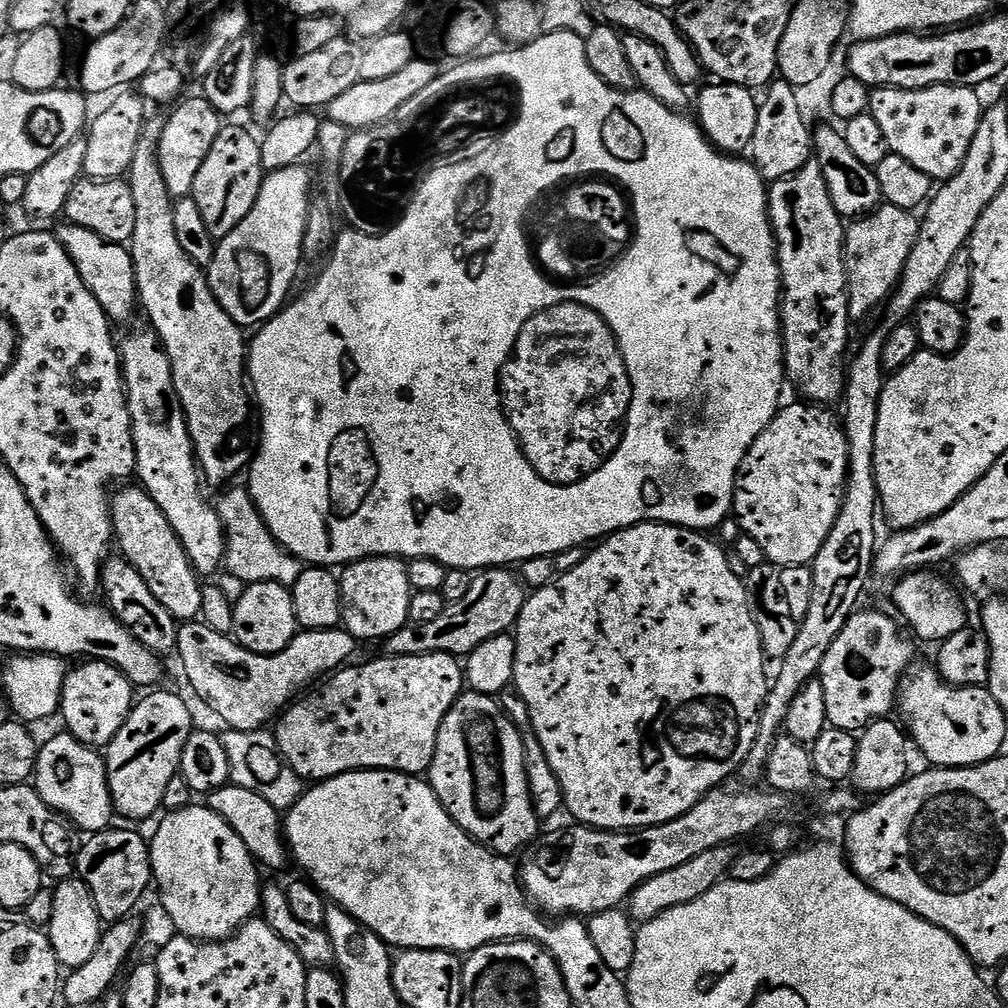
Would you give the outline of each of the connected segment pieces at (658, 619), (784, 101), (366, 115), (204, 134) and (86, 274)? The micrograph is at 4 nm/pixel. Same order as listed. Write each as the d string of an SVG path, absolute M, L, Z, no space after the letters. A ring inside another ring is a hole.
M649 522L649 523L646 523L646 524L635 524L635 526L633 526L633 527L632 527L632 528L625 528L625 529L624 529L624 531L622 531L622 532L614 532L614 533L612 533L612 535L611 535L611 536L609 536L609 537L607 537L607 539L605 539L605 540L604 540L604 541L603 541L603 542L600 542L600 543L597 543L597 544L596 544L596 545L595 545L595 547L593 547L593 548L592 548L592 549L591 549L591 551L592 551L592 550L593 550L593 552L591 552L591 551L589 551L589 552L588 552L588 553L587 553L587 555L585 555L585 558L584 558L584 561L583 561L583 562L581 562L581 563L580 563L580 564L579 564L579 565L578 565L578 566L574 566L574 570L570 570L570 571L569 571L569 572L565 572L565 573L564 573L564 575L563 575L563 576L560 576L560 577L559 577L559 578L558 578L558 579L557 579L557 580L555 580L555 581L554 581L554 582L553 582L553 584L547 584L547 586L545 586L545 587L544 587L544 588L538 588L538 589L535 589L535 591L533 591L533 592L532 592L532 593L531 593L531 595L529 595L529 596L528 596L528 597L527 597L527 599L525 599L525 602L524 602L524 609L523 609L523 610L522 610L522 614L521 614L521 615L520 615L520 617L519 617L519 618L518 618L518 619L516 619L516 627L515 627L515 629L514 629L514 635L515 635L515 638L516 638L516 661L515 661L515 662L514 662L514 687L515 687L515 689L516 689L516 691L517 691L517 692L519 692L519 694L520 694L520 696L521 696L521 697L522 697L522 699L524 699L524 701L525 701L525 702L526 702L526 706L527 706L527 707L528 707L528 713L529 713L529 714L530 714L530 718L531 718L531 719L532 719L532 730L533 730L533 732L535 732L535 734L536 734L536 737L537 737L537 738L538 738L538 742L539 742L539 743L540 743L540 745L541 745L541 746L542 746L542 750L543 750L543 751L544 751L544 753L545 753L545 754L546 754L546 758L547 758L547 759L548 759L548 761L549 761L549 762L550 762L550 770L554 770L554 774L555 774L555 775L556 775L556 777L557 777L557 778L558 778L558 782L559 782L559 783L560 783L560 785L561 785L561 786L562 786L562 790L563 790L563 791L564 791L564 808L565 808L565 809L566 809L566 812L569 812L569 814L570 814L570 815L572 815L572 816L573 816L573 818L574 818L574 819L576 819L576 820L573 820L573 821L576 821L576 822L579 822L579 823L580 823L580 824L581 824L581 825L584 825L584 826L587 826L587 827L590 827L590 828L599 828L599 829L601 829L601 830L603 830L603 831L606 831L606 832L626 832L626 831L629 831L629 830L639 830L639 829L642 829L642 828L653 828L653 827L654 827L654 826L658 826L658 825L659 825L659 824L665 824L665 823L666 823L666 822L670 822L670 821L671 821L671 820L673 820L673 819L674 819L674 818L678 818L678 817L679 817L679 816L681 816L681 815L682 815L682 814L686 814L686 813L687 813L687 812L689 812L689 810L691 810L691 808L692 808L692 807L694 807L694 806L695 806L695 805L696 805L696 804L697 804L697 803L698 803L698 801L700 801L700 800L701 800L701 799L702 799L702 797L703 797L703 796L707 796L707 795L708 795L708 793L709 793L709 792L711 792L711 791L712 791L712 789L714 789L714 788L719 788L719 787L721 787L721 785L723 785L723 784L724 784L724 783L725 783L725 781L727 781L727 780L724 780L724 779L726 779L726 778L727 778L727 776L733 776L733 777L735 777L735 776L736 776L736 775L737 775L737 772L738 772L738 769L739 769L739 767L740 767L740 765L741 765L741 764L743 764L743 763L744 763L744 760L745 760L745 758L747 758L747 757L748 757L748 755L749 755L749 754L750 754L750 750L751 750L751 749L752 749L752 748L753 748L753 746L755 746L755 744L756 744L756 735L757 735L757 734L758 734L758 726L759 726L759 725L760 725L760 712L761 712L761 711L762 711L762 710L763 710L763 708L764 708L764 700L765 700L765 698L766 698L766 697L767 697L767 696L768 696L768 690L769 690L769 687L770 687L770 680L769 680L769 677L767 677L767 678L766 678L766 677L764 677L764 664L765 664L765 665L766 665L766 657L765 657L765 654L764 654L764 647L763 647L763 646L762 646L762 642L761 642L761 641L760 641L760 635L759 635L759 634L758 634L758 626L757 626L757 625L756 625L756 623L755 623L755 622L754 622L754 614L753 614L753 613L752 613L752 611L751 611L751 610L750 610L750 602L749 602L749 601L748 601L748 590L747 590L747 587L746 587L746 584L745 584L745 581L744 581L744 580L743 580L743 579L741 579L741 577L740 577L740 580L739 580L739 578L738 578L738 577L736 577L736 572L735 572L735 570L734 570L734 569L732 569L732 564L733 564L733 561L732 561L732 560L731 560L731 559L730 559L730 556L729 556L729 560L730 560L730 561L728 561L728 556L727 556L727 554L726 554L726 553L724 553L724 552L723 552L723 550L724 550L724 551L725 551L725 549L724 549L724 548L723 548L723 547L721 547L721 545L720 545L720 544L719 544L719 543L717 543L717 541L716 541L716 540L715 540L715 539L713 539L713 540L714 540L714 541L712 541L712 540L707 540L707 538L706 538L706 537L704 537L704 536L707 536L707 535L705 535L705 533L704 533L704 532L703 532L703 531L700 531L700 530L693 530L693 529L690 529L690 528L679 528L679 526L678 526L678 525L676 525L676 524L658 524L658 523L655 523L655 522Z
M780 78L768 84L764 94L757 110L757 125L750 147L750 160L756 165L765 182L775 182L793 176L813 159L814 136L798 111L795 87Z
M417 58L411 60L402 70L397 70L387 78L381 78L378 82L359 80L350 90L345 90L330 102L326 109L326 115L340 128L347 130L363 130L387 125L391 116L399 117L404 107L416 94L421 93L431 83L436 83L438 68L435 68L428 60Z
M200 94L189 100L181 99L172 109L172 117L164 124L158 158L162 166L162 176L166 178L166 190L170 190L174 198L188 198L194 190L194 178L198 178L198 170L202 170L206 154L210 154L210 146L214 146L214 138L218 138L222 116Z
M67 222L61 224L60 229L55 229L54 235L70 254L78 274L82 274L82 282L86 282L90 294L98 298L98 306L102 306L113 325L126 323L135 312L138 312L136 275L131 251L123 244L115 244L94 234L94 230L86 230L86 226Z

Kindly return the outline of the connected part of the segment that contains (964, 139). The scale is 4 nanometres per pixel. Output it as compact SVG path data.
M932 85L924 89L878 88L872 92L870 115L886 134L889 153L906 158L933 182L948 180L962 166L978 131L982 111L975 87Z

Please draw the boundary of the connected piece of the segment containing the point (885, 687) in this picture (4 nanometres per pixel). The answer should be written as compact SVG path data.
M853 612L838 638L834 638L834 646L826 650L818 673L822 690L826 690L829 725L856 734L873 720L887 717L891 713L888 711L897 707L902 677L913 667L915 656L915 646L900 633L899 626L886 613Z

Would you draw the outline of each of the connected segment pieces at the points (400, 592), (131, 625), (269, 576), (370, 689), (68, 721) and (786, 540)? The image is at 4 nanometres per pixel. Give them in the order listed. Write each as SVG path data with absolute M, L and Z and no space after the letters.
M371 556L369 560L359 560L347 565L339 573L339 578L342 627L357 642L383 642L408 623L413 591L408 581L408 566L403 559L394 556Z
M112 558L105 563L102 573L102 592L103 588L104 596L108 599L107 607L112 615L118 617L122 626L126 626L126 630L130 630L130 634L134 634L134 638L138 638L138 642L146 646L146 650L161 658L167 658L168 655L171 657L175 653L178 642L178 621L170 614L170 610L166 610L166 606L162 606L162 602L158 602L158 598L154 598L150 586L142 582L142 574L134 570L129 560Z
M229 487L224 497L219 501L215 501L214 507L216 513L222 518L222 526L224 527L224 536L228 539L228 545L224 551L223 567L228 568L228 572L236 580L241 580L241 585L250 584L281 584L286 589L291 589L294 582L298 582L302 571L302 561L297 556L291 556L290 553L282 547L274 538L274 534L270 534L270 530L266 526L266 522L262 518L262 514L256 508L256 504L252 501L252 496L248 492L247 487L240 488Z
M384 654L381 657L381 660L372 660L369 664L358 665L357 668L345 666L339 669L335 675L319 685L321 688L317 692L309 691L301 695L280 713L274 724L276 745L284 763L289 764L301 780L333 780L335 776L347 772L365 770L405 772L408 776L427 773L434 758L442 718L446 718L450 706L454 706L454 702L466 688L461 661L446 654Z
M89 659L77 664L80 665L73 667L64 679L59 715L64 716L63 727L78 738L78 742L100 750L112 743L120 727L128 721L134 707L134 686L105 660Z
M811 402L799 403L785 403L780 411L777 412L776 417L770 422L770 426L766 426L766 430L762 430L762 434L758 434L754 446L750 446L742 466L736 472L736 489L732 499L734 518L740 524L741 533L754 538L754 542L758 542L758 546L762 546L765 561L777 566L791 566L793 564L811 565L812 561L816 559L818 550L822 550L822 546L838 518L840 507L844 501L844 487L848 484L848 439L844 433L844 425L838 419L837 413L835 416L832 410L819 404Z

